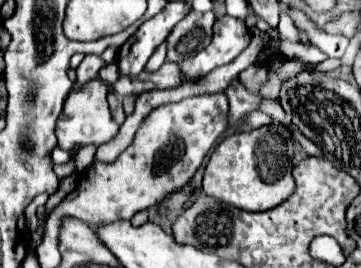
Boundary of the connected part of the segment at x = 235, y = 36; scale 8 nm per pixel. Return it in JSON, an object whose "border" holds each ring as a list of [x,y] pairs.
{"border":[[[223,16],[215,22],[211,44],[205,50],[201,50],[195,58],[181,62],[181,70],[185,76],[201,78],[213,68],[235,60],[247,48],[249,40],[251,34],[245,22],[231,16]]]}

